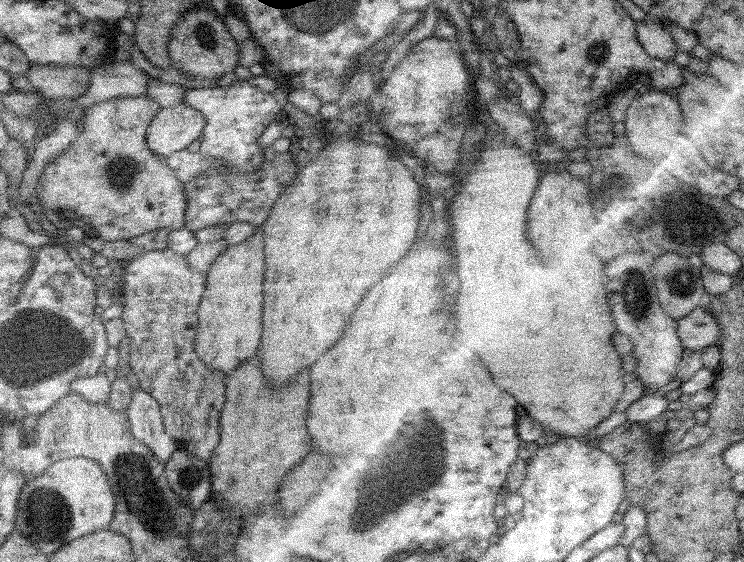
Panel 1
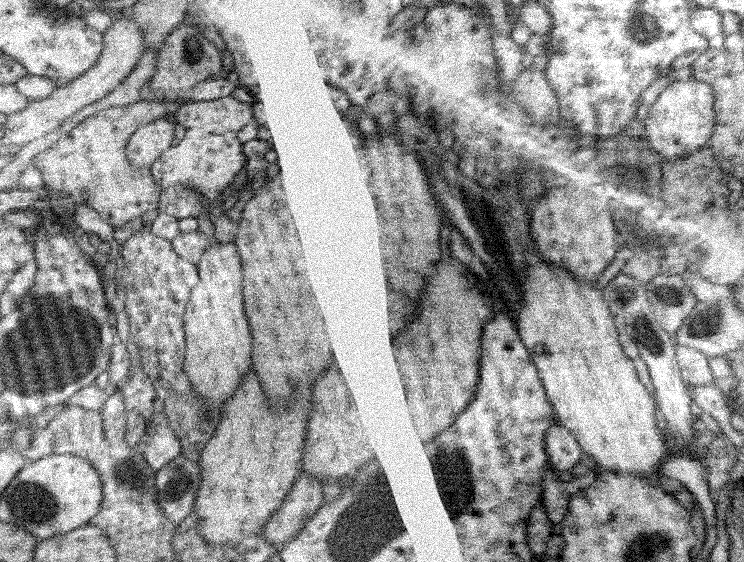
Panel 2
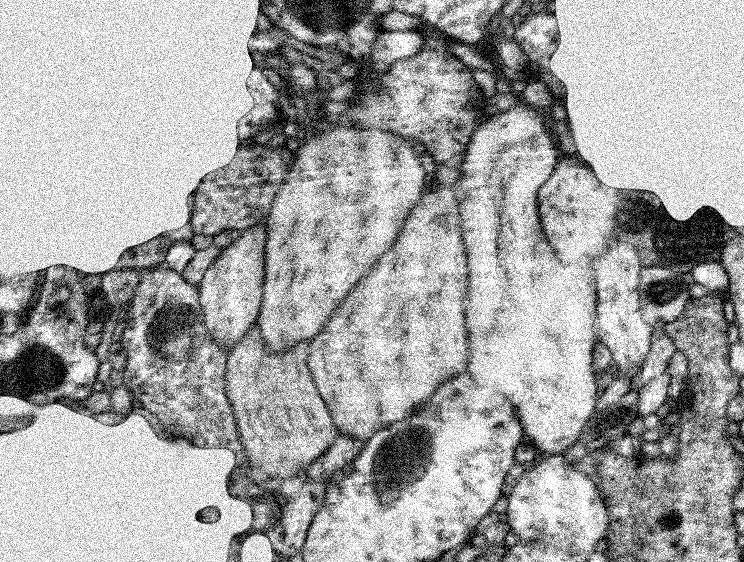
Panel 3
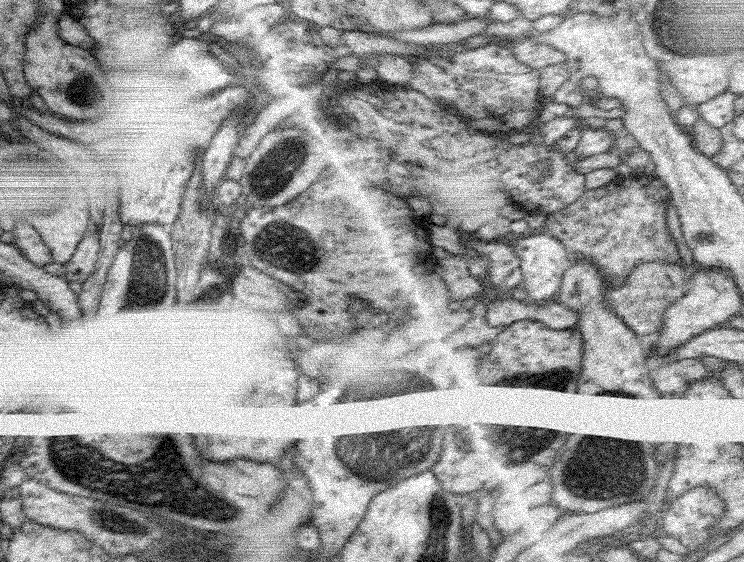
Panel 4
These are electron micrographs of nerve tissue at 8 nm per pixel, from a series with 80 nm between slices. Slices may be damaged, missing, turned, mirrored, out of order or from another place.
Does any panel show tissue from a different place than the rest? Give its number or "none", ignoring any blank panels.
4

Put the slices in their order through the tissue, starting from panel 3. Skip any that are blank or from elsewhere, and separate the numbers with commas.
3, 1, 2

